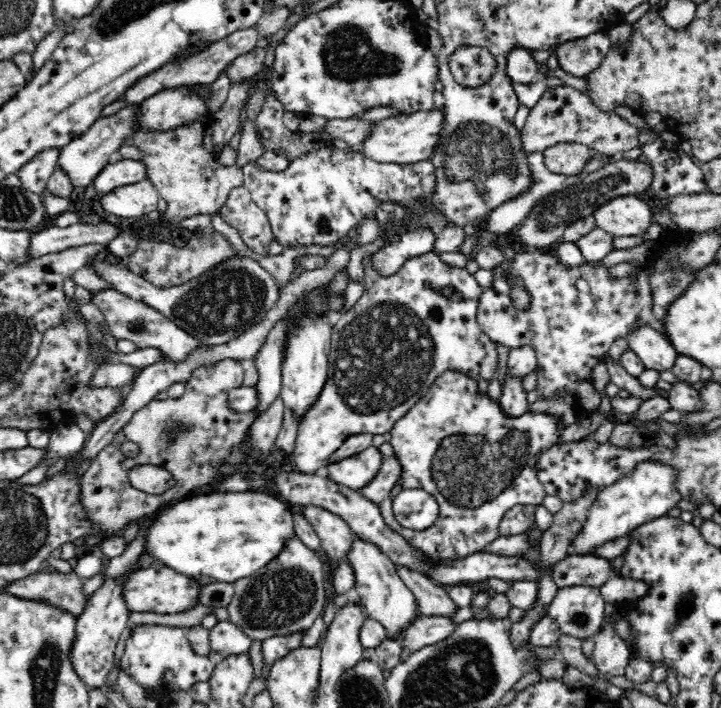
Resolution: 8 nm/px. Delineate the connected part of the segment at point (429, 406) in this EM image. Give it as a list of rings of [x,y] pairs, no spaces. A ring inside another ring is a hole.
[[[450,370],[430,385],[427,393],[424,394],[424,396],[420,398],[420,400],[408,410],[399,421],[395,422],[392,430],[387,435],[389,443],[392,445],[393,454],[396,455],[396,459],[398,459],[400,465],[402,465],[402,474],[400,474],[400,482],[398,482],[398,484],[390,491],[390,494],[378,504],[380,513],[382,513],[382,517],[384,517],[386,524],[388,524],[394,532],[400,533],[410,545],[414,546],[414,549],[418,551],[420,557],[424,557],[424,559],[428,559],[434,563],[437,563],[438,561],[451,561],[452,559],[455,561],[456,559],[467,557],[476,552],[483,552],[485,546],[488,546],[491,540],[499,537],[498,525],[508,509],[516,506],[516,504],[531,504],[534,506],[543,504],[543,498],[547,495],[547,492],[544,490],[544,485],[542,485],[540,479],[536,476],[536,463],[540,460],[540,456],[542,456],[546,450],[552,448],[555,444],[558,444],[560,432],[562,432],[562,430],[564,430],[564,427],[562,427],[562,423],[558,421],[558,415],[550,415],[544,412],[534,413],[534,411],[528,410],[517,417],[506,415],[502,410],[502,407],[500,407],[498,400],[493,400],[487,393],[482,394],[482,392],[478,390],[478,381],[476,381],[476,379],[468,377],[466,374],[461,374],[458,370]],[[401,489],[422,489],[428,492],[428,494],[432,494],[432,496],[436,497],[440,512],[438,512],[436,522],[434,522],[430,528],[426,528],[426,530],[404,528],[396,520],[396,517],[393,514],[393,500],[395,496],[398,496]]]

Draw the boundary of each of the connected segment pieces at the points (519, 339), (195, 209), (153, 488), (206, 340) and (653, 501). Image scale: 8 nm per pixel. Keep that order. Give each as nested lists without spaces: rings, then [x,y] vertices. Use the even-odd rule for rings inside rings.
[[[516,252],[512,260],[505,260],[500,266],[492,268],[493,282],[490,288],[482,288],[480,304],[476,320],[480,328],[488,334],[494,344],[500,343],[508,346],[510,350],[530,346],[536,349],[537,385],[536,390],[540,397],[557,397],[560,395],[576,395],[577,383],[580,380],[590,381],[591,373],[601,358],[609,352],[609,348],[616,338],[626,339],[628,333],[635,328],[650,322],[652,314],[652,293],[647,276],[651,273],[651,264],[644,264],[642,272],[636,280],[629,276],[612,278],[609,268],[598,262],[585,262],[582,266],[562,264],[559,258],[540,252]],[[520,286],[528,289],[532,295],[532,302],[528,310],[514,308],[510,291]]]
[[[209,109],[200,120],[164,132],[138,130],[129,141],[142,151],[144,156],[140,162],[146,167],[147,178],[157,188],[159,197],[167,202],[162,217],[172,224],[180,223],[194,214],[218,213],[232,189],[243,185],[243,170],[236,165],[222,166],[219,154],[214,154],[211,122]]]
[[[134,467],[129,473],[129,479],[132,488],[144,491],[150,496],[166,492],[175,483],[172,474],[159,467]]]
[[[106,249],[88,260],[88,264],[112,284],[114,289],[155,308],[204,345],[226,344],[232,338],[240,336],[240,333],[260,324],[268,310],[276,306],[281,293],[277,280],[269,271],[262,268],[257,261],[245,256],[234,256],[222,264],[218,262],[216,268],[204,271],[204,274],[190,279],[190,282],[166,288],[154,286],[130,272],[121,264],[119,257]]]
[[[640,462],[630,474],[624,474],[624,478],[606,486],[596,495],[582,528],[572,538],[571,554],[590,556],[598,546],[626,536],[644,522],[667,514],[682,499],[676,490],[676,477],[677,472],[663,462]]]

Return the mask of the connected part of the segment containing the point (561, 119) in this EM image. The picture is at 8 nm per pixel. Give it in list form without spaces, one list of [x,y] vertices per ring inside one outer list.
[[[562,85],[546,90],[539,102],[530,110],[520,139],[524,155],[544,153],[544,150],[563,143],[589,146],[600,156],[618,157],[639,145],[638,126],[620,118],[616,112],[598,109],[582,91]]]

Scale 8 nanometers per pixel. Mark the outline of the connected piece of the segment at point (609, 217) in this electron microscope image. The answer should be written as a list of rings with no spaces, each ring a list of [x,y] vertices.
[[[636,195],[612,198],[593,212],[597,228],[612,237],[644,235],[654,224],[652,207]]]

